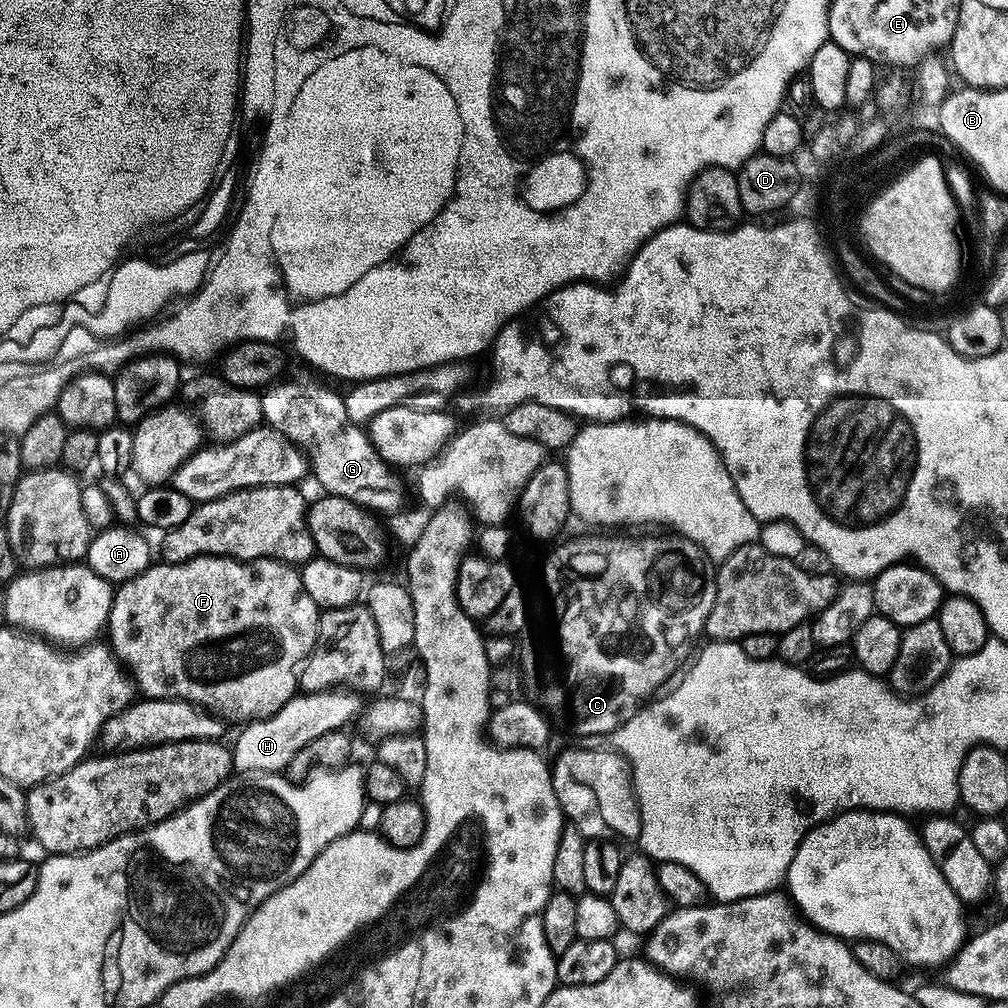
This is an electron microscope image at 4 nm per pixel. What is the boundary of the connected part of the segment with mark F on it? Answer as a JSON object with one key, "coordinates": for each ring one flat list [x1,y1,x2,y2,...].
{"coordinates":[[196,556,193,560,187,560,181,564,169,564,167,562,153,563,142,574,138,574,132,580,119,585,115,589,112,598,112,612,108,615,107,631,112,631,110,647,117,660,130,673,135,687,140,688,145,697,153,700,184,700,188,704,194,704,225,721,240,720,239,722,251,722,264,720,272,716,286,702,290,702,298,692,298,677,301,667,318,638,320,626,320,614,322,609,316,604,314,598,307,593,303,585,301,573,291,564,283,560,234,560,231,556]]}

